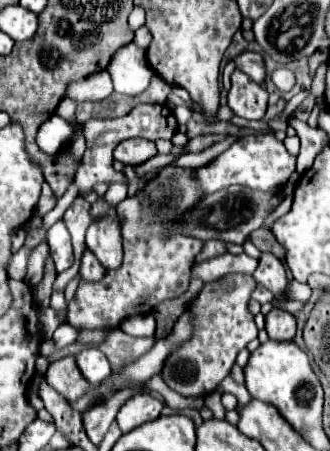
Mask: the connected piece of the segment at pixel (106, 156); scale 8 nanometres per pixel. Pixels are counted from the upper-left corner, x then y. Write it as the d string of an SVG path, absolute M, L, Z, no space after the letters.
M137 104L129 114L121 116L121 118L89 120L87 124L83 124L87 150L81 158L81 168L77 168L77 174L75 174L75 182L77 182L79 190L87 192L99 182L113 184L113 182L125 180L125 174L113 170L113 150L121 140L127 140L133 136L141 136L147 140L159 140L159 138L171 140L171 136L175 132L177 132L177 120L175 120L173 112L169 110L169 106L165 106L165 104Z

